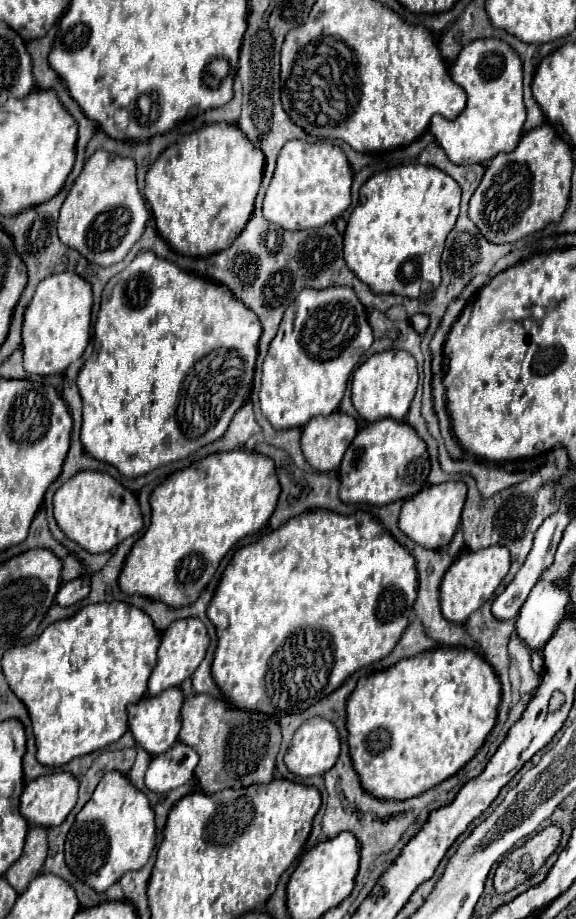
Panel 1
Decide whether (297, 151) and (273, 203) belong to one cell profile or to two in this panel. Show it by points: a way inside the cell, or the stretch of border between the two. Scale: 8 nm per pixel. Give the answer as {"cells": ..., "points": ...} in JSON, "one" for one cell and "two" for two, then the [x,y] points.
{"cells":"one","points":[[285,197]]}

